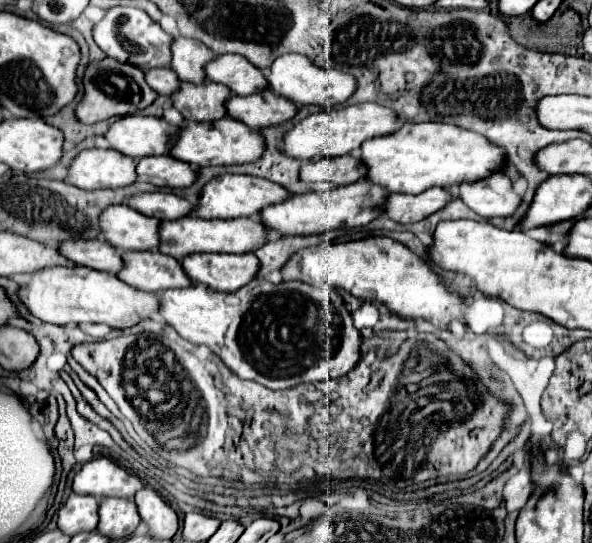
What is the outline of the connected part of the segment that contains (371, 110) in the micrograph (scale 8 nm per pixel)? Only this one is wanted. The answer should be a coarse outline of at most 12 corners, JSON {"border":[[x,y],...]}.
{"border":[[380,104],[312,114],[284,134],[300,160],[344,156],[394,134],[398,114]]}

